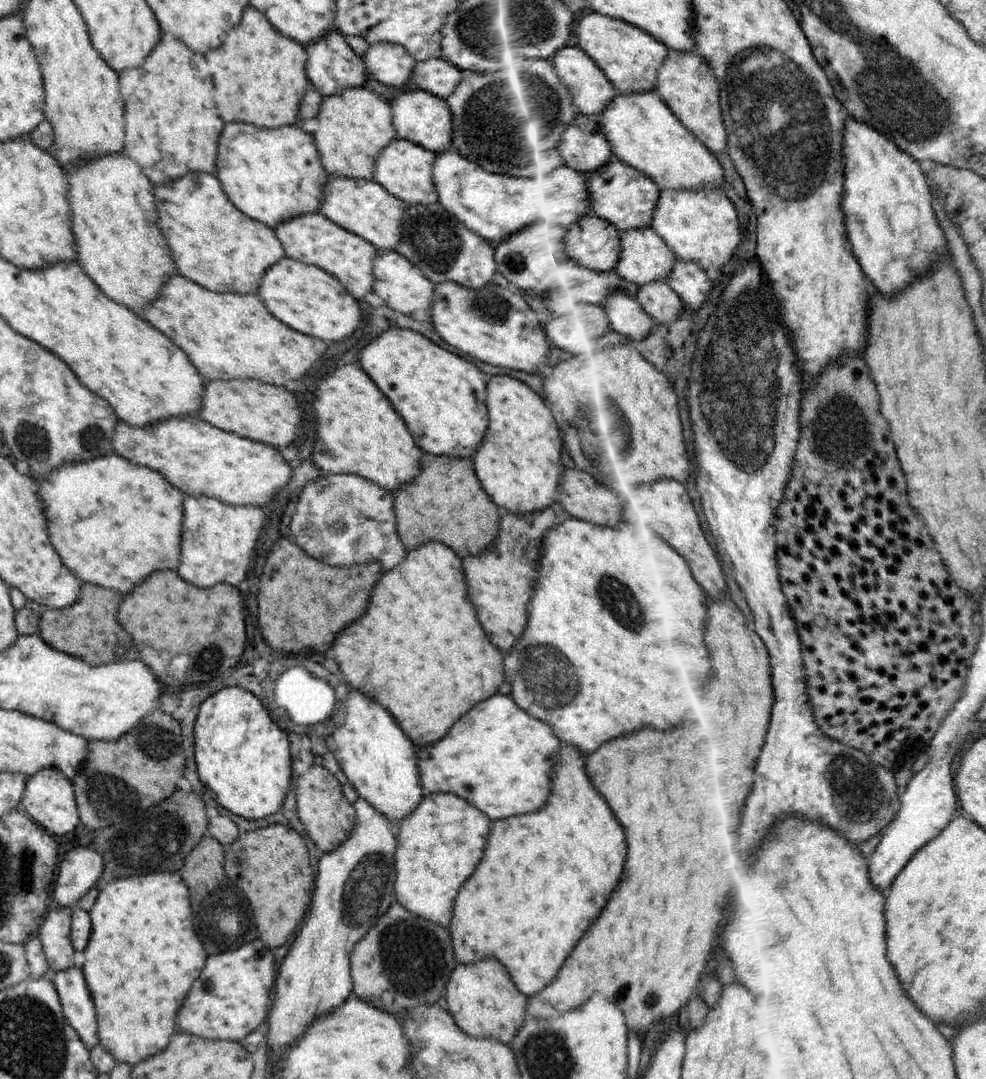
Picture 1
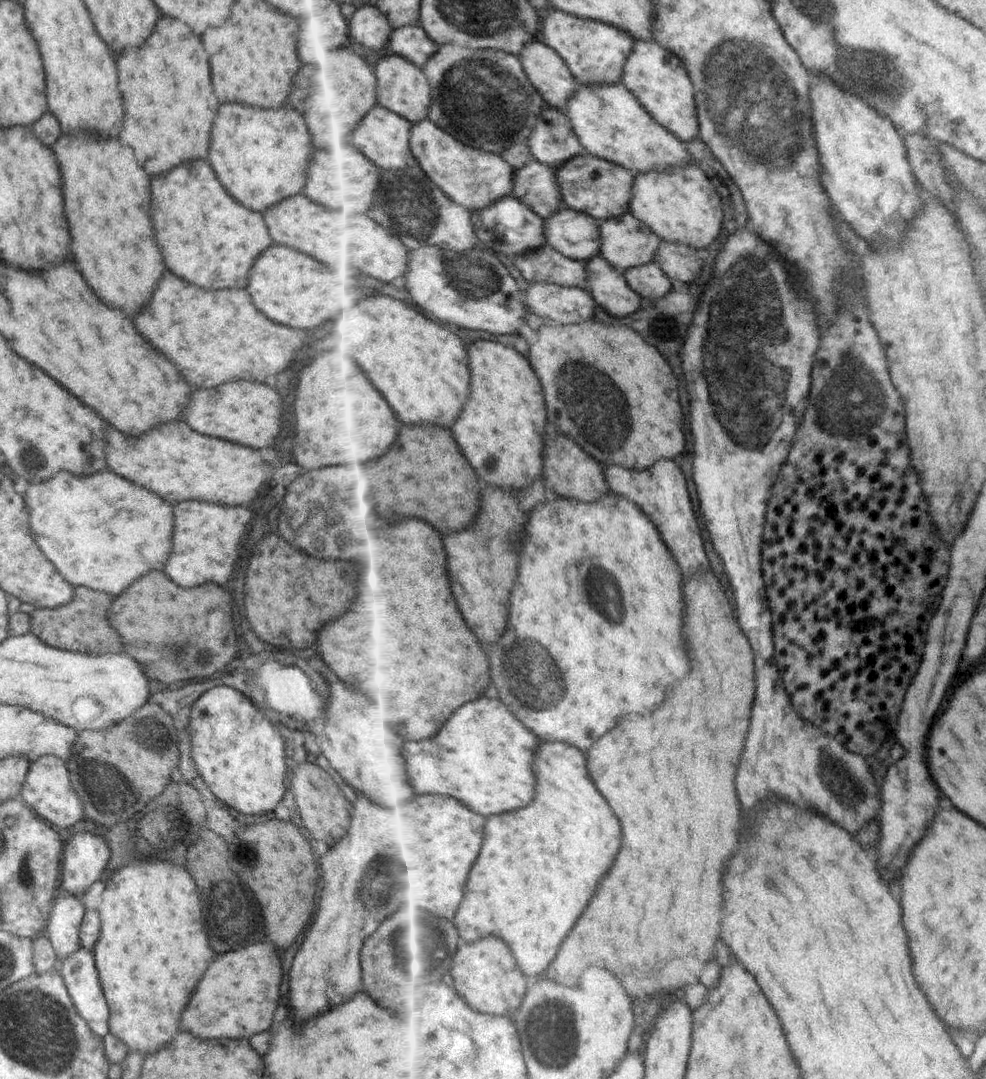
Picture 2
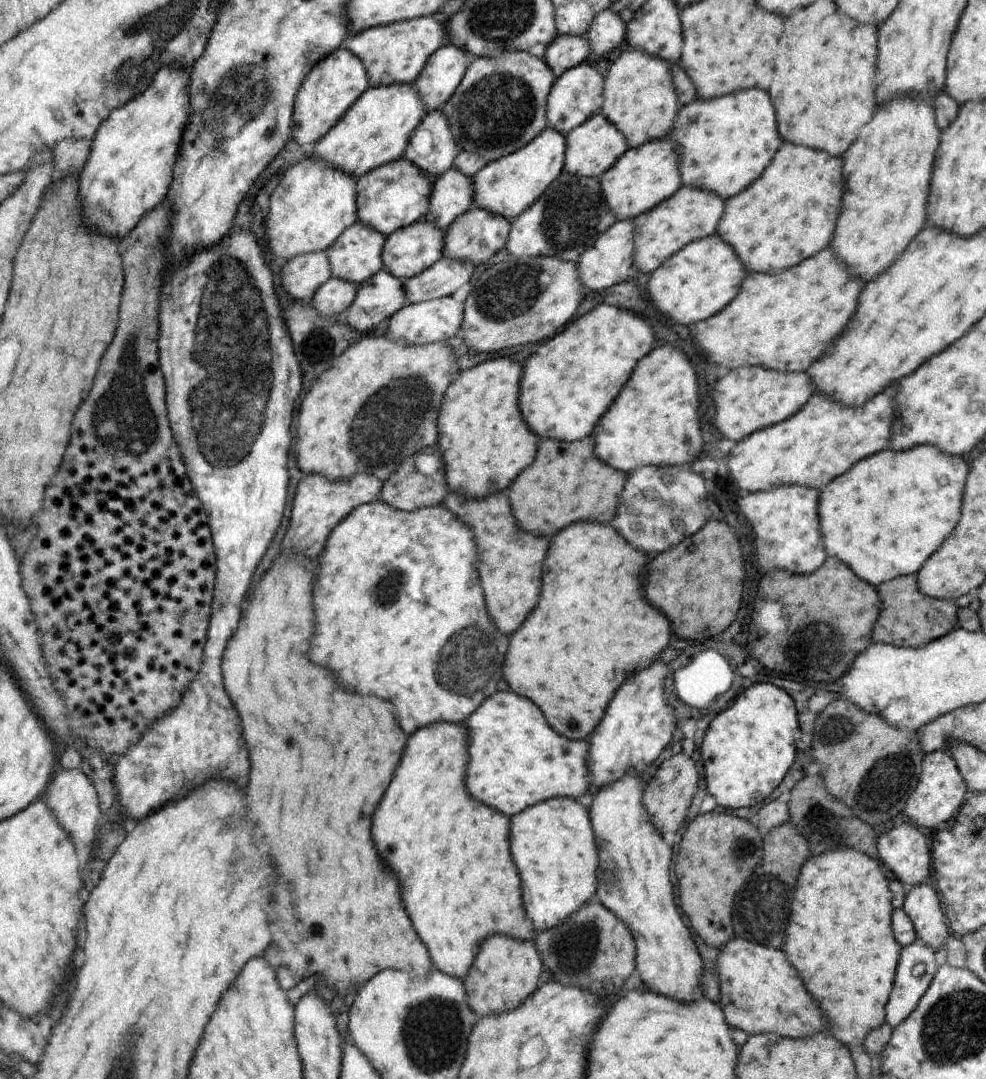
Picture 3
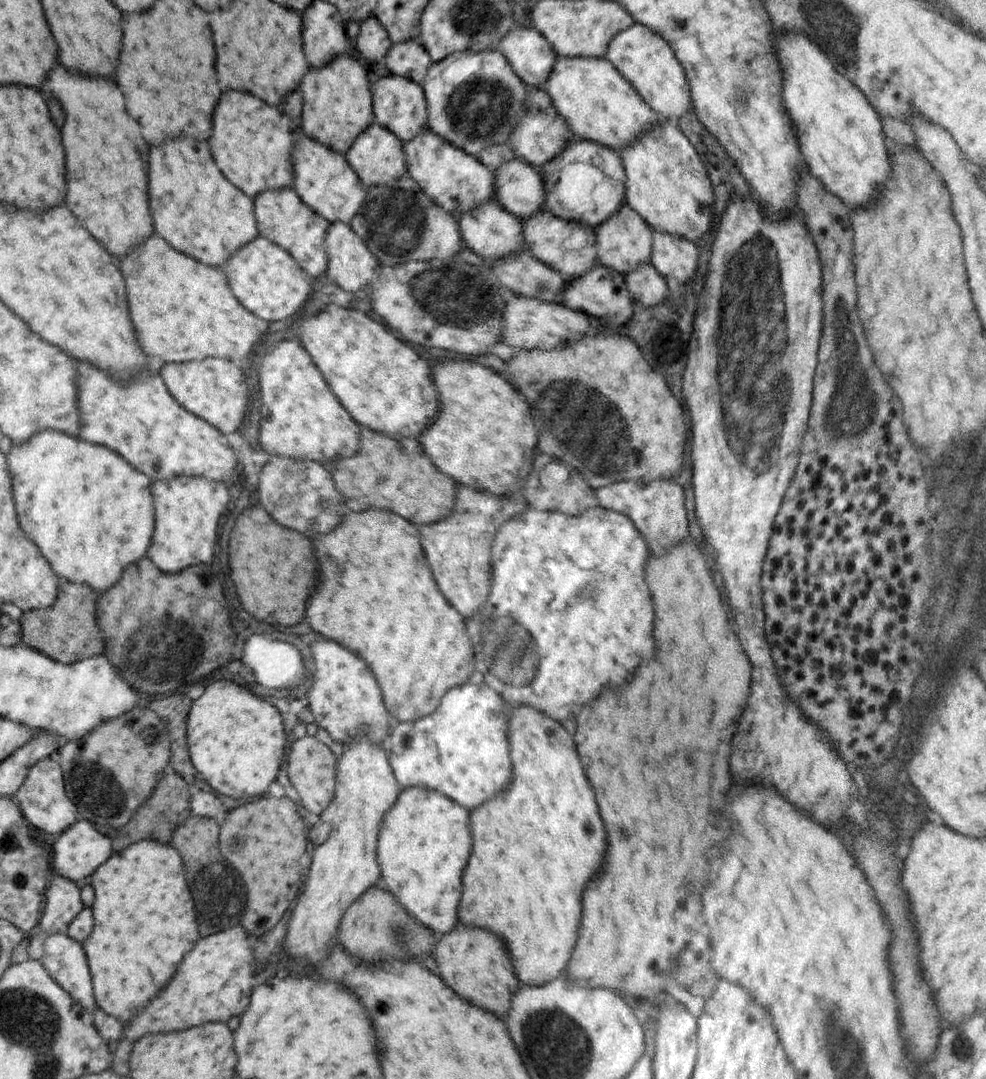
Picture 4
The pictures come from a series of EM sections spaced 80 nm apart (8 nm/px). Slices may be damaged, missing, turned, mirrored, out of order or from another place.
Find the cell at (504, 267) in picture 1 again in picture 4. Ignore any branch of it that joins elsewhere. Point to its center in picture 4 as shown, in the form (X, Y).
(490, 230)

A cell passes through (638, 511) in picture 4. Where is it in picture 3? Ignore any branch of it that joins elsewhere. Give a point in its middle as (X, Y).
(318, 505)

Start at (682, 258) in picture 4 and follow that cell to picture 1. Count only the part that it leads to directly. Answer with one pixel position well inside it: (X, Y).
(687, 279)

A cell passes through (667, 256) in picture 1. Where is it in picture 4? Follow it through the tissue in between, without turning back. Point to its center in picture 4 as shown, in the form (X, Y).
(624, 242)

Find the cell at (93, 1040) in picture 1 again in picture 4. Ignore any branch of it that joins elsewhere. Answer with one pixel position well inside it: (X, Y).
(66, 959)

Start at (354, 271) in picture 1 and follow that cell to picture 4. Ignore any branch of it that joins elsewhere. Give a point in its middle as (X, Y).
(281, 216)

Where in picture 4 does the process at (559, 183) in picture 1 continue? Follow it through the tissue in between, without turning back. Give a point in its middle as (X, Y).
(519, 188)

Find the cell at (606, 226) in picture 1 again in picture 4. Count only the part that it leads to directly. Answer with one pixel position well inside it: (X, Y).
(567, 246)

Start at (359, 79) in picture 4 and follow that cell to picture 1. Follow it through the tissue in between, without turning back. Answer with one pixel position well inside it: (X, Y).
(355, 129)

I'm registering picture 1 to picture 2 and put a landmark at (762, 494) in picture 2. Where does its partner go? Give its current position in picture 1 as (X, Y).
(765, 515)

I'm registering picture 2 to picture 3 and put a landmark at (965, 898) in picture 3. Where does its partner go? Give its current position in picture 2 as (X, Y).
(25, 900)

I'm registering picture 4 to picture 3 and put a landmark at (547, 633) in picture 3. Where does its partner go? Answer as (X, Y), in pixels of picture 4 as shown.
(436, 621)

